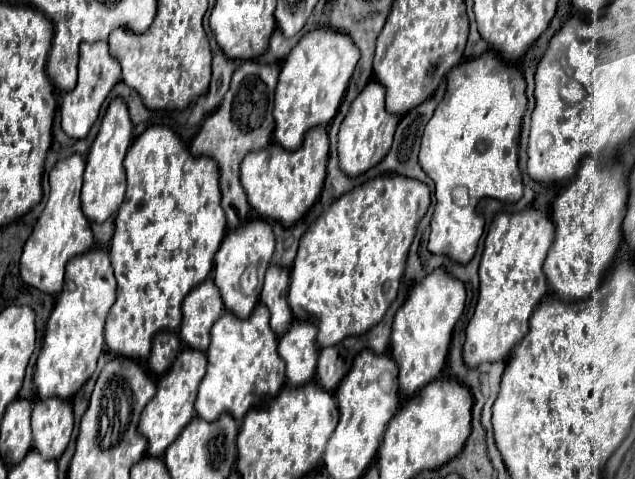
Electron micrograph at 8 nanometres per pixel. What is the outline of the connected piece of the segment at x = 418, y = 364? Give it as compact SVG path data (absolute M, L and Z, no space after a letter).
M443 266L435 268L411 288L407 300L395 314L391 334L391 356L399 366L399 390L403 394L413 394L421 390L427 382L433 382L441 374L451 344L451 332L463 308L465 286Z

